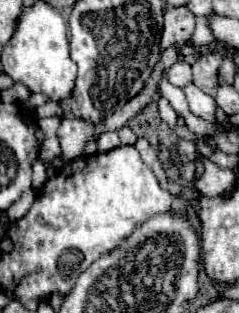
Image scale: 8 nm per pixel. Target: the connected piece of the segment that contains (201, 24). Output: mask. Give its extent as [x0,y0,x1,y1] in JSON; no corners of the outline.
[191,17,215,47]

